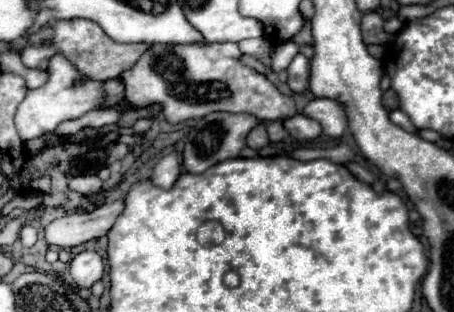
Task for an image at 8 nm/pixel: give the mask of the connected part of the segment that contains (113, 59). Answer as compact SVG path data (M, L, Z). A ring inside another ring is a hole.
M73 18L73 20L57 20L53 26L51 38L43 40L39 44L29 44L19 54L27 68L37 68L37 70L47 70L49 58L53 58L55 54L63 54L85 78L101 82L101 80L119 78L125 70L131 70L135 66L137 58L141 58L141 54L145 54L145 50L147 50L147 44L135 44L135 46L117 44L101 30L99 24L95 24L91 20L83 20L83 18Z

